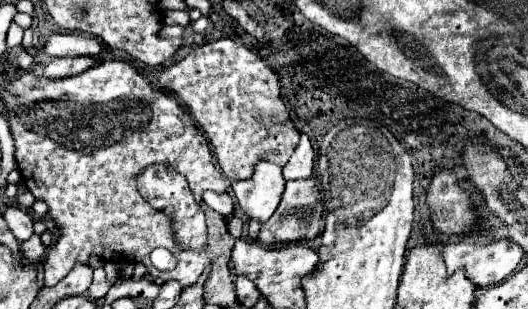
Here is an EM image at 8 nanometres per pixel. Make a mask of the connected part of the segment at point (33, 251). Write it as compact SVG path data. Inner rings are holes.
M32 236L30 240L26 240L26 242L20 244L20 252L26 256L28 262L36 264L36 262L40 262L42 256L46 254L46 248L42 246L42 242L40 242L38 236Z

